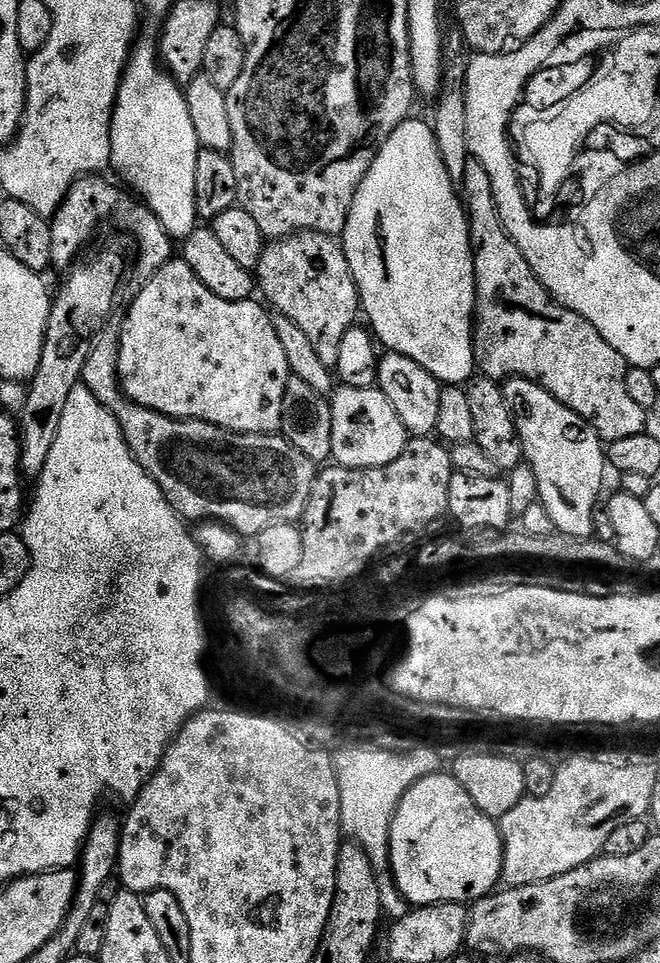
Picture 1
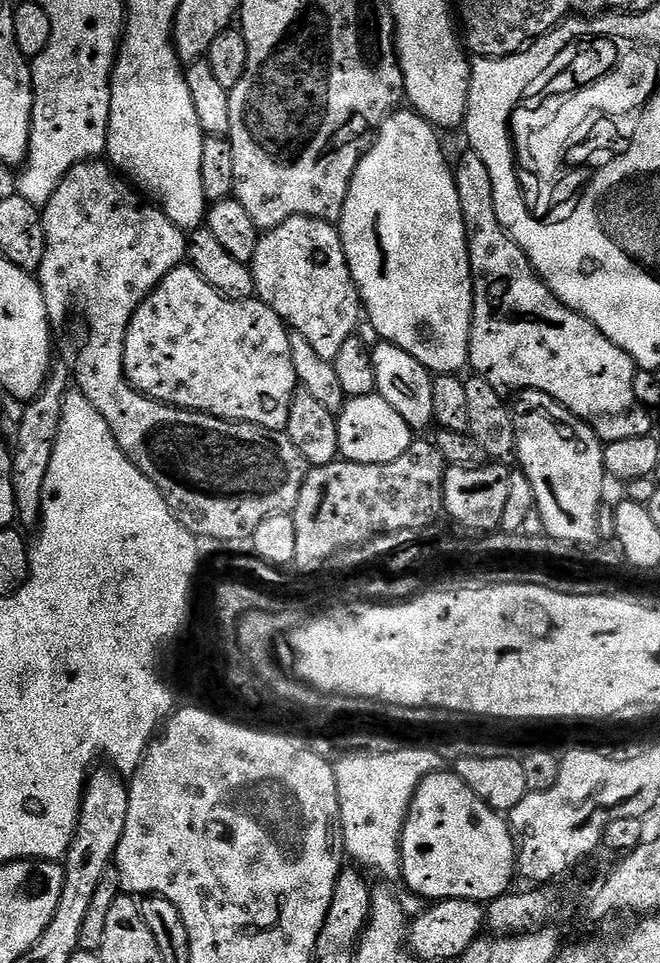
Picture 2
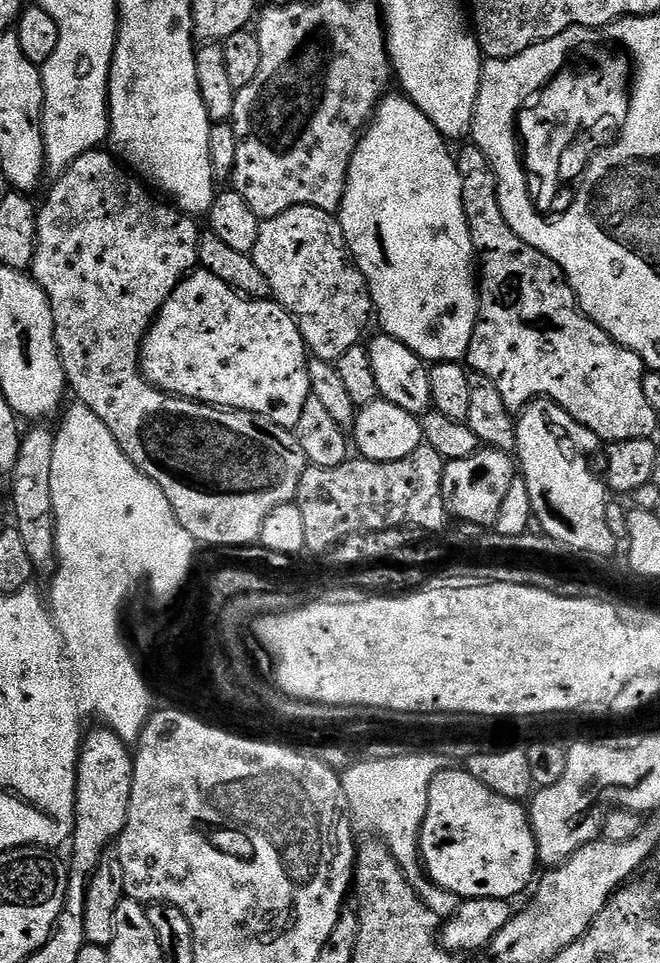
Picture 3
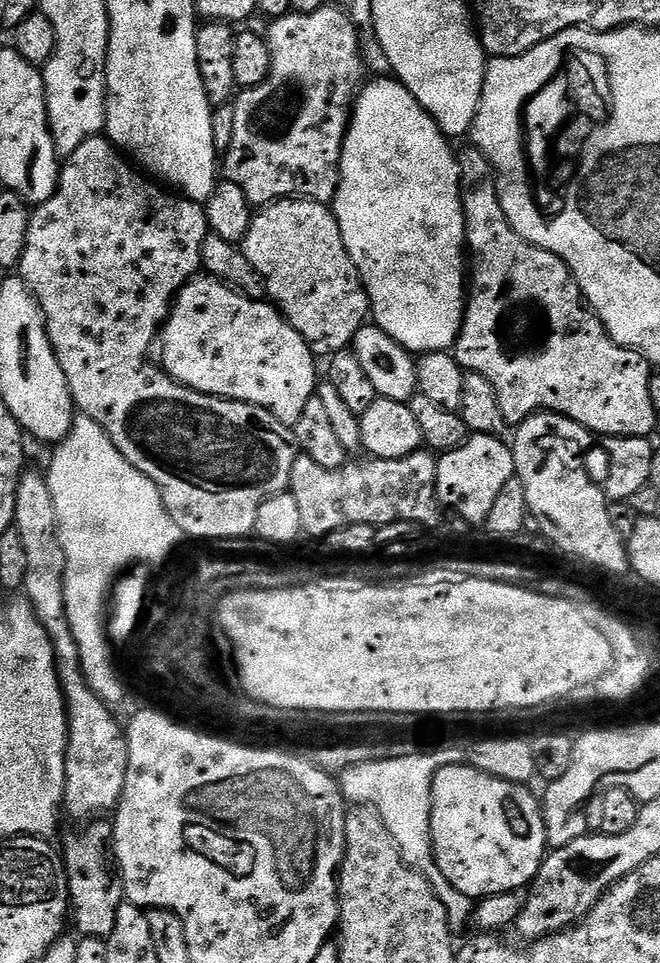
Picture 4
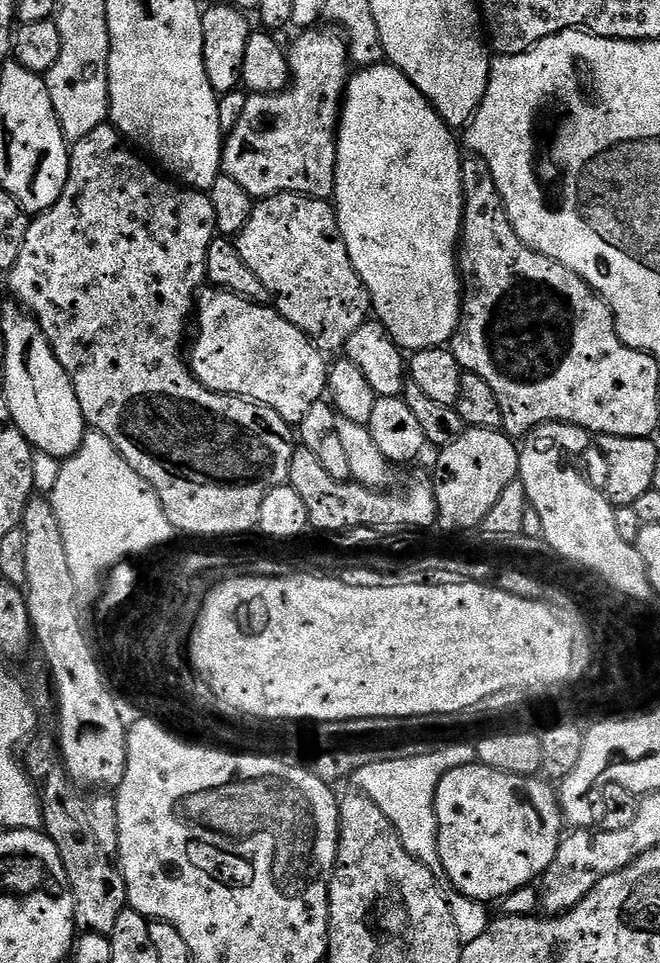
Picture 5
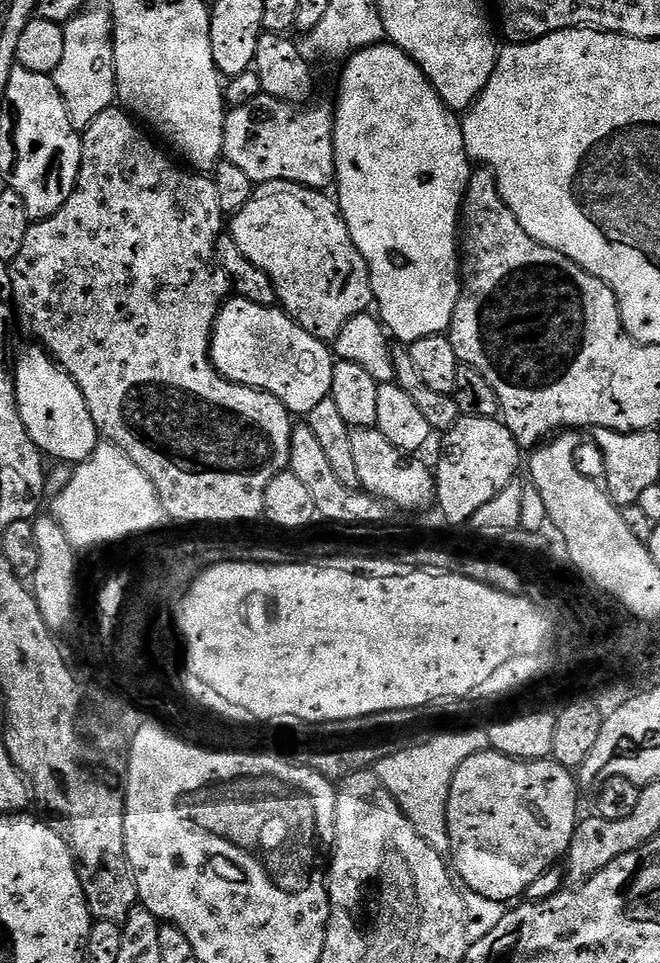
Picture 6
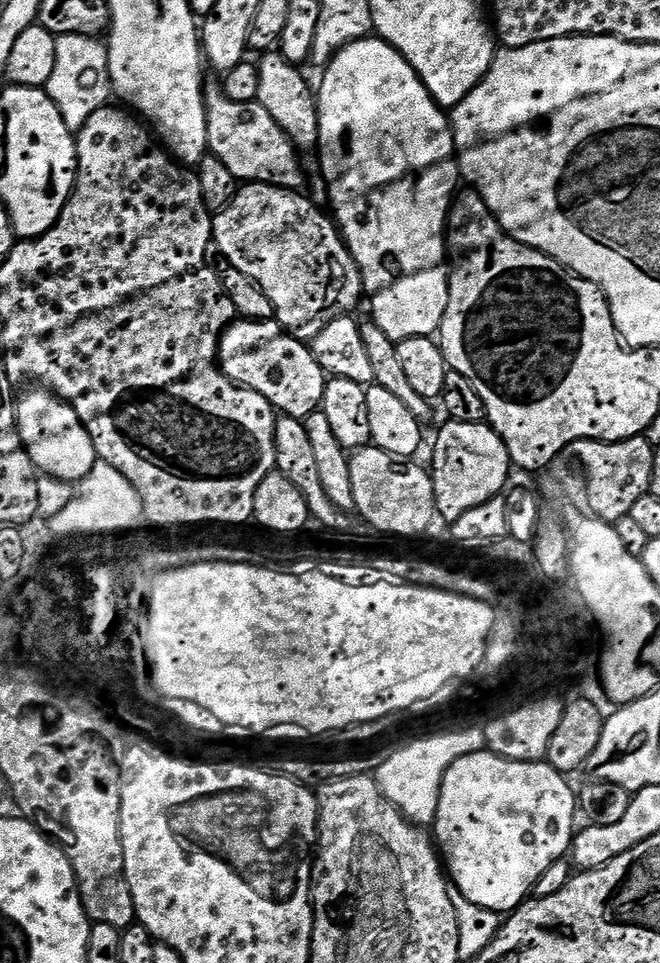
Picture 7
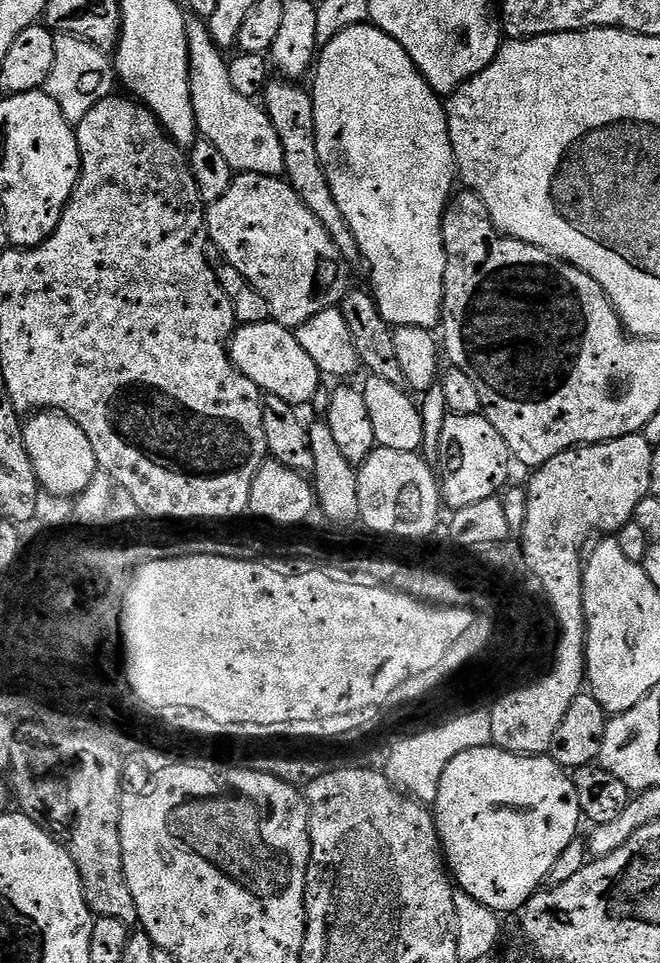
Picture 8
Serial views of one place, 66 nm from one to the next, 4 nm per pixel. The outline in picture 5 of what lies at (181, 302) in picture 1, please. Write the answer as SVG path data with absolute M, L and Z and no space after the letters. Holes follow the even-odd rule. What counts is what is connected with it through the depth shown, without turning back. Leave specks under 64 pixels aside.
M205 287L199 293L198 299L194 304L194 324L196 328L196 341L192 344L192 360L190 356L190 367L192 375L195 376L197 382L202 386L206 386L211 392L224 392L227 396L242 396L245 400L254 400L257 404L264 404L270 410L274 410L280 415L286 423L296 426L299 425L302 418L306 418L306 410L310 410L310 406L314 406L319 400L325 399L326 389L328 387L328 373L330 364L325 353L313 344L310 337L305 332L298 330L298 326L291 324L286 317L281 316L275 307L268 304L255 304L249 300L247 296L241 296L239 292L231 290L217 290L215 287Z

